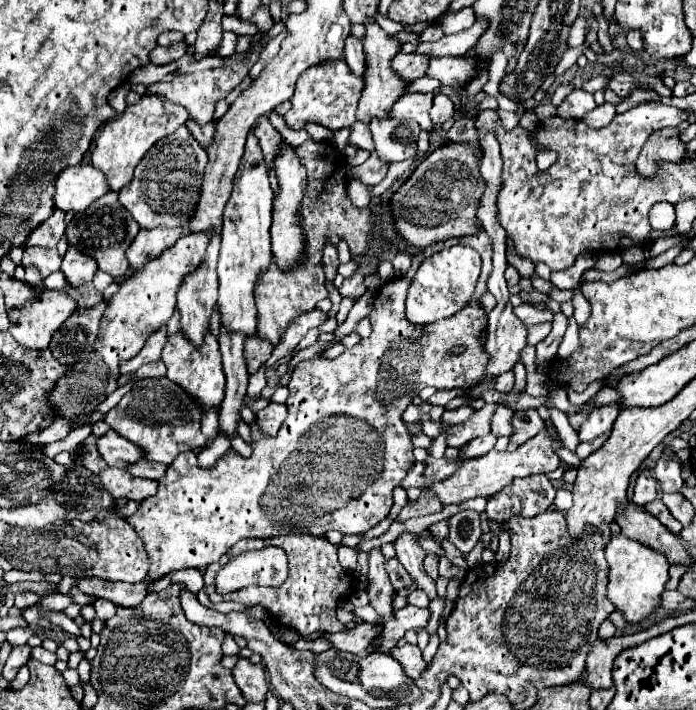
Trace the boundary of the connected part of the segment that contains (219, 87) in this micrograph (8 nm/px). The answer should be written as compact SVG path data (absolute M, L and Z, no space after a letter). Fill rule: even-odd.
M261 35L253 37L253 47L251 47L251 55L241 55L241 53L233 53L231 59L227 61L225 67L221 69L213 69L213 71L199 71L199 73L189 73L189 75L179 75L169 83L153 83L147 87L145 95L161 95L181 107L185 107L189 111L189 121L195 121L197 125L207 125L209 121L213 121L213 111L215 111L215 103L219 99L225 99L239 83L241 79L249 73L251 65L257 61L259 57L259 39Z

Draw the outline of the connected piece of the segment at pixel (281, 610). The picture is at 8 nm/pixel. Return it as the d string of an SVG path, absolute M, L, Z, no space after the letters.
M299 533L299 535L281 535L281 537L273 537L273 539L247 539L247 541L237 543L237 547L233 547L233 551L237 551L237 555L241 555L251 549L263 549L267 545L283 547L289 557L289 577L281 587L245 587L241 591L221 595L221 593L217 593L215 577L217 577L221 565L225 565L225 563L219 561L219 563L209 565L203 575L205 591L207 591L209 599L213 603L239 601L243 605L261 605L267 611L271 611L269 615L277 623L281 623L289 629L295 629L301 637L309 637L315 631L325 631L325 633L347 631L347 627L337 619L335 611L337 611L337 605L341 599L351 597L351 593L355 591L357 579L353 573L349 573L341 567L339 559L337 559L339 547L329 543L325 535L315 537L309 533Z

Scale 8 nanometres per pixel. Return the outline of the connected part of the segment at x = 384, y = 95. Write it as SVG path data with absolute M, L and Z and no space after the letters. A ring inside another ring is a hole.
M365 23L365 29L367 29L367 35L363 39L363 47L365 47L365 55L367 55L367 81L365 81L363 95L359 99L357 119L367 123L371 117L381 117L381 119L387 117L389 107L403 95L405 81L401 77L397 77L391 69L391 59L399 53L401 43L391 39L377 23Z

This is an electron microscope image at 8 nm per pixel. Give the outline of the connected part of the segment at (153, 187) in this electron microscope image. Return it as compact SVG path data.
M181 125L173 135L157 141L135 167L135 177L129 187L121 189L119 201L133 215L141 229L183 227L189 231L189 221L197 211L201 195L201 179L207 165L205 149L193 139L189 129Z

